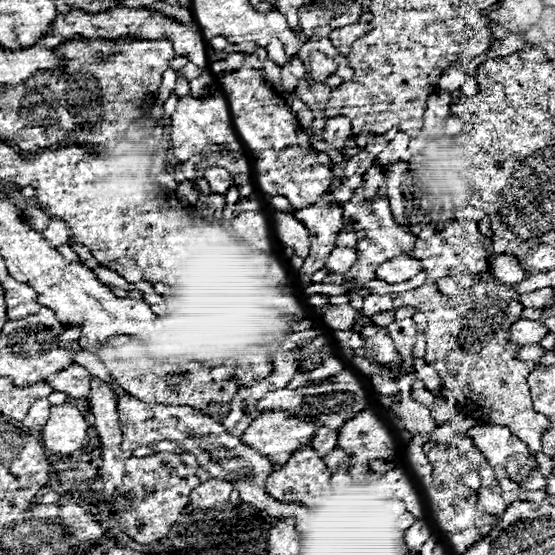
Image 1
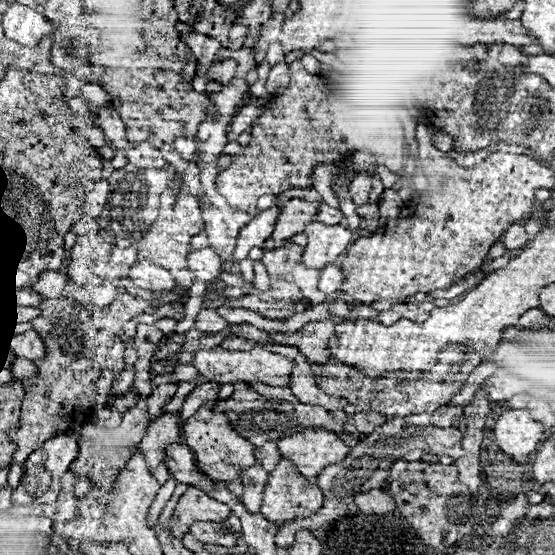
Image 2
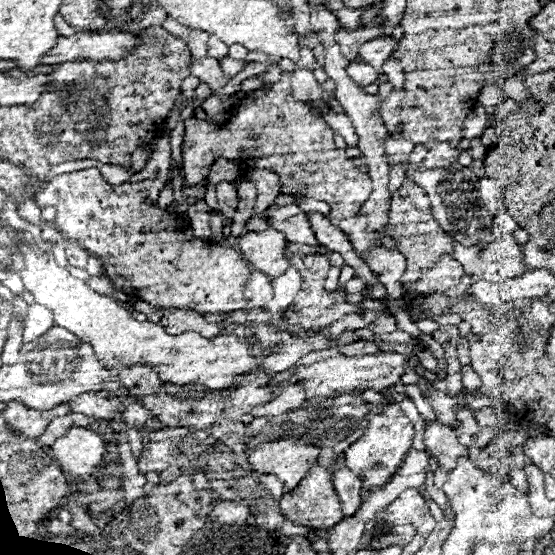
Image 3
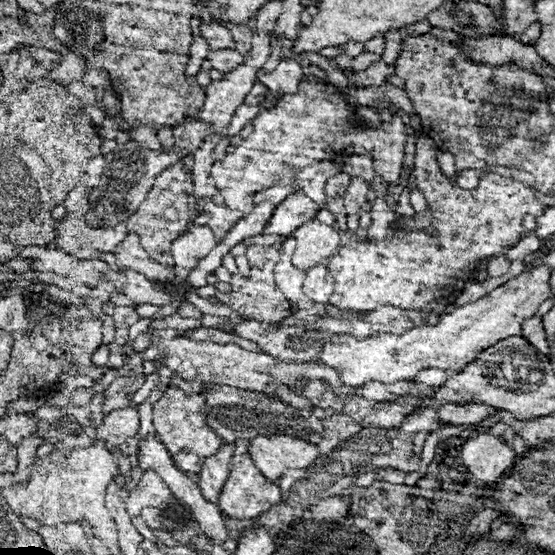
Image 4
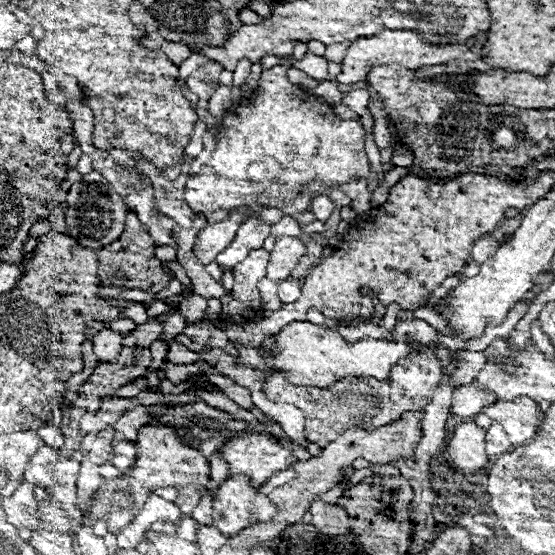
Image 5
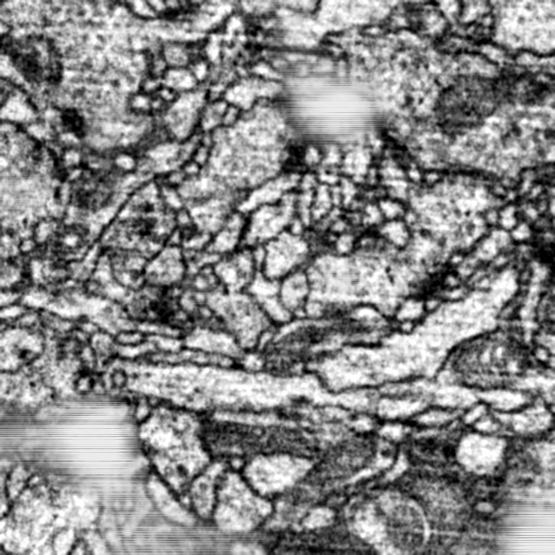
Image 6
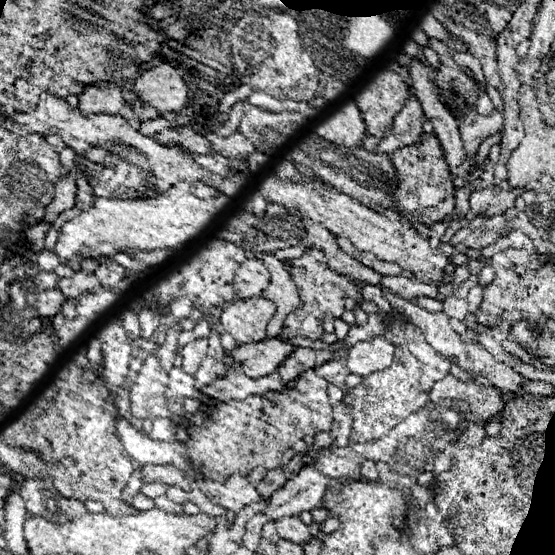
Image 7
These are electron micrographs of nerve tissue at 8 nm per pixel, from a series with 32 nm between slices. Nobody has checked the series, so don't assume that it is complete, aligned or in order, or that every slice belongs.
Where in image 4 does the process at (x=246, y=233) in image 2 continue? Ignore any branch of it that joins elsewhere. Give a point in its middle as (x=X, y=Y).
(x=250, y=226)

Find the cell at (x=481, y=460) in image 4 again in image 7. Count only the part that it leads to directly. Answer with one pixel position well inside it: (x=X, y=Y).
(x=161, y=86)

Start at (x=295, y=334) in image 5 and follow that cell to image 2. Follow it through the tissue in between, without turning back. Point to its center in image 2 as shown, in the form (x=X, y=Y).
(x=501, y=299)

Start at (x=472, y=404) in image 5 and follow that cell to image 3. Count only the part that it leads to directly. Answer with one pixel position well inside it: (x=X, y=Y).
(x=96, y=406)

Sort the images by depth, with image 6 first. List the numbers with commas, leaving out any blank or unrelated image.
6, 7, 4, 3, 2, 1, 5

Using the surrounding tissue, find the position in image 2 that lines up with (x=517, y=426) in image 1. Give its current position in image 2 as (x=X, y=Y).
(x=37, y=438)

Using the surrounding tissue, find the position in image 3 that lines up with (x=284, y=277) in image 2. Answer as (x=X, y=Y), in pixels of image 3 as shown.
(x=308, y=284)

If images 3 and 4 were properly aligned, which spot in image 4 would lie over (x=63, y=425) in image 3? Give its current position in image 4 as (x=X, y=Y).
(x=502, y=433)

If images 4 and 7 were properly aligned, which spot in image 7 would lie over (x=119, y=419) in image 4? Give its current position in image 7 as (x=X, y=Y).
(x=488, y=206)

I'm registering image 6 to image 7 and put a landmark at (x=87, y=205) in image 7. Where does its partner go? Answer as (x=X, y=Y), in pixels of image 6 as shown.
(x=504, y=317)

